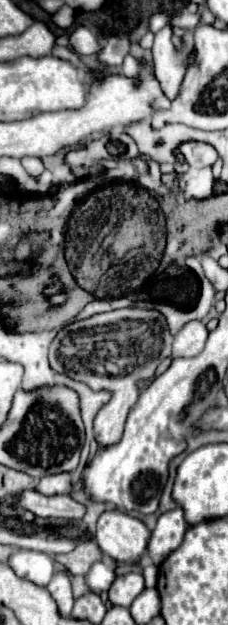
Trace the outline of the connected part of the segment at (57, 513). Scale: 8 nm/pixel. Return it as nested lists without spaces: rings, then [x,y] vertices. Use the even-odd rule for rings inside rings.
[[[24,491],[20,507],[32,511],[36,517],[62,517],[68,521],[78,521],[84,517],[84,507],[76,503],[70,495],[38,495],[36,491]]]

